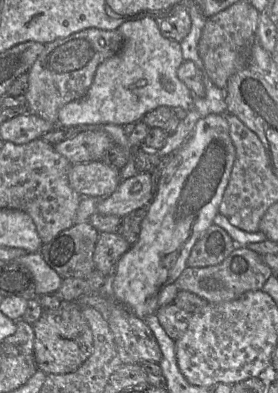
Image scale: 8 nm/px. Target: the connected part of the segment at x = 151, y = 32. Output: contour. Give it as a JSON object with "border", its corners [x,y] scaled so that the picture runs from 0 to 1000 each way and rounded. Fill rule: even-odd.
{"border":[[[540,43],[457,53],[421,76],[442,94],[439,122],[356,165],[299,247],[212,277],[209,321],[356,313],[446,321],[511,308],[529,285],[572,270],[683,280],[694,267],[691,234],[637,193],[637,178],[662,155],[647,109],[590,94],[565,51]]]}

